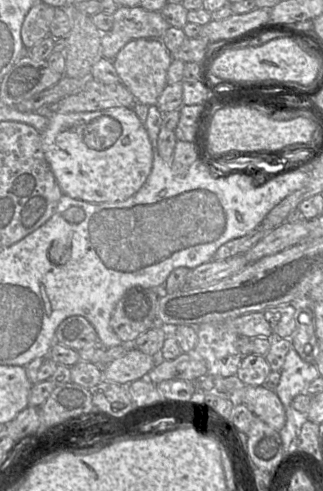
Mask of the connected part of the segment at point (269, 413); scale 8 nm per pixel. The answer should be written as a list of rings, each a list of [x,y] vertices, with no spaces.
[[[246,385],[243,388],[243,404],[255,415],[276,431],[285,425],[285,410],[274,391],[264,386]]]

